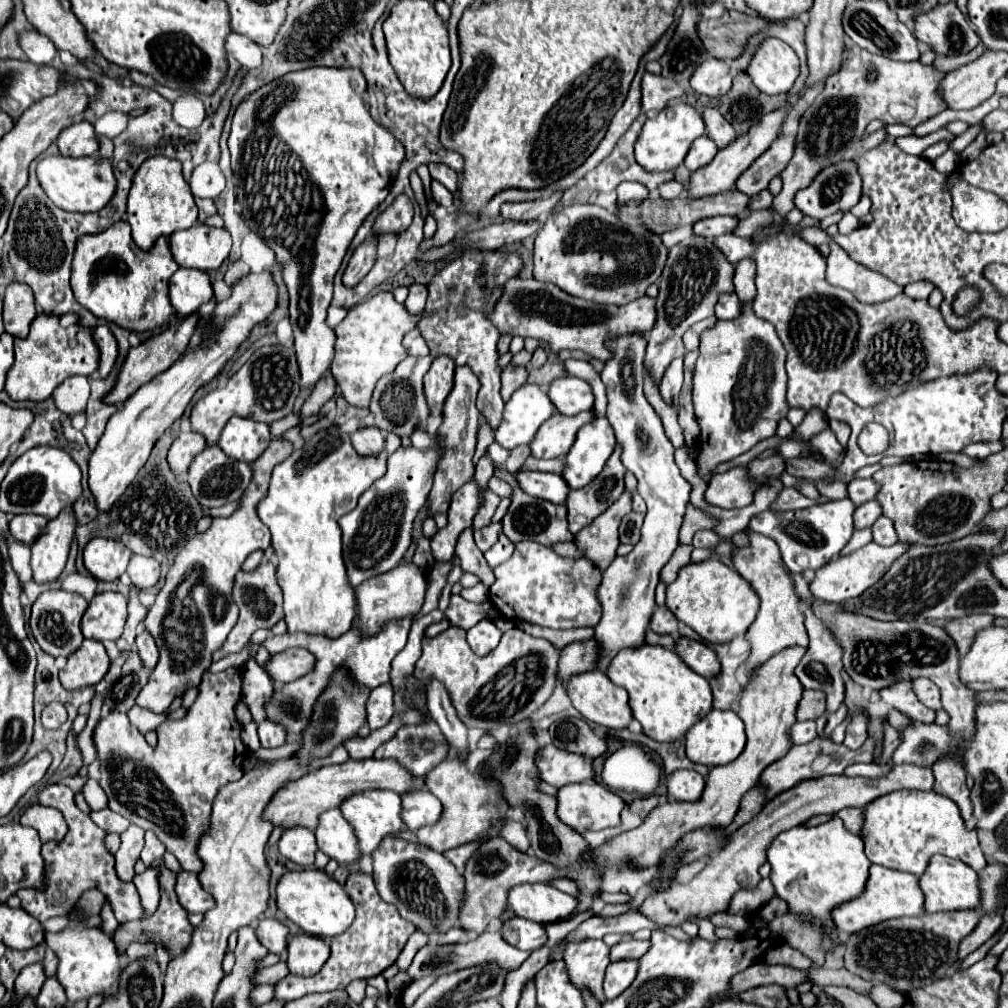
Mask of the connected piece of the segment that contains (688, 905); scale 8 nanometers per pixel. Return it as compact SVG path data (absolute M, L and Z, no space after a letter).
M894 763L886 775L876 779L838 775L838 777L820 777L816 781L802 781L800 785L796 785L796 789L788 789L780 793L780 797L774 797L768 805L764 805L764 809L750 823L746 823L738 833L732 833L726 847L714 859L710 859L704 871L698 873L690 883L686 885L672 883L666 891L654 893L640 905L640 911L646 917L652 917L652 921L656 921L658 925L672 925L672 927L678 927L690 917L710 917L712 913L726 911L736 891L756 887L756 883L760 881L758 867L766 861L764 853L768 845L776 839L776 835L780 835L782 831L800 827L814 815L836 815L840 809L846 807L864 807L876 797L892 791L900 791L900 789L930 791L932 785L934 785L932 767L910 765L910 763L902 763L902 765Z

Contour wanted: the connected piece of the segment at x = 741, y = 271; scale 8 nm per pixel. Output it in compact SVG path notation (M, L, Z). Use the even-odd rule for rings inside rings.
M742 259L736 265L733 282L736 287L736 295L740 301L752 301L756 295L755 277L756 265L752 259Z

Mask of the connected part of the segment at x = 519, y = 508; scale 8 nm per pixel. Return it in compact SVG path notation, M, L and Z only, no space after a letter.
M496 469L496 475L506 479L512 487L514 487L514 495L512 495L512 503L508 507L508 513L504 515L502 519L502 525L504 525L504 535L518 543L518 541L524 541L524 539L530 539L530 541L538 541L546 547L552 547L556 543L562 543L562 541L572 541L574 535L568 531L568 519L566 519L566 505L556 505L556 503L548 503L544 499L536 499L536 497L530 497L526 495L524 491L520 491L520 487L516 485L516 479L512 473L508 471L502 471L502 469Z

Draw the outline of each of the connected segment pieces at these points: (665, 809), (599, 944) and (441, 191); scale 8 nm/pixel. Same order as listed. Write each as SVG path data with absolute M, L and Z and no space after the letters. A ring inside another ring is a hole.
M802 647L784 649L776 657L766 661L760 669L756 669L756 675L742 691L738 713L746 727L746 747L740 757L736 757L736 761L710 769L706 777L704 795L698 801L672 801L654 807L640 827L610 839L598 851L590 851L592 859L596 859L596 855L602 855L610 865L618 869L652 867L660 863L664 849L670 849L684 833L690 833L696 827L704 825L726 827L734 819L742 795L756 785L760 773L770 763L784 757L794 745L790 739L790 727L796 723L796 705L804 691L798 677L794 675L794 669L800 663L800 657L804 657L804 653L806 649ZM628 861L632 861L632 865L628 865Z
M584 939L568 943L564 963L570 983L578 991L590 991L600 1003L606 1001L602 991L604 971L610 963L610 947L602 939Z
M432 181L432 193L434 193L434 201L446 209L452 207L452 193L448 189L444 189L438 181Z

